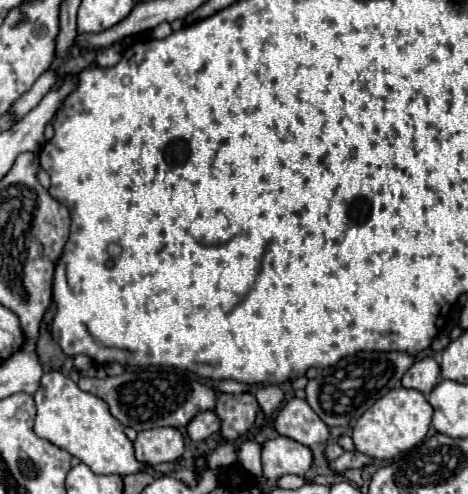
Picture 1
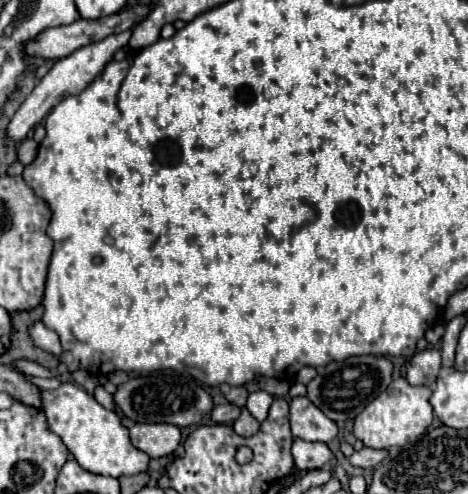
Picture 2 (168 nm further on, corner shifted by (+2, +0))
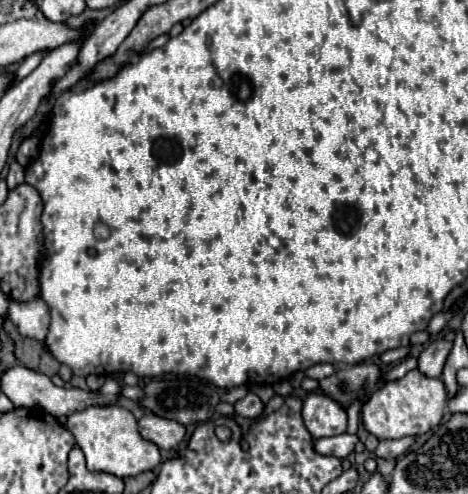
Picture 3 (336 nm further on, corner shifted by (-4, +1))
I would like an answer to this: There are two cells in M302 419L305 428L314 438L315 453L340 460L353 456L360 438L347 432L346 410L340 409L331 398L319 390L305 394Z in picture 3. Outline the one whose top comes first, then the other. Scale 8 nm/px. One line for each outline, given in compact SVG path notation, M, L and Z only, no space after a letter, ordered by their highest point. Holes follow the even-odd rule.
M319 390L310 392L303 396L302 419L305 428L307 428L309 434L311 434L314 440L344 434L348 428L346 410L340 409L340 407L336 405L335 401L332 401L331 398L328 398L328 396L321 393Z
M347 431L338 436L318 438L314 440L315 453L322 456L335 457L340 460L351 458L355 453L354 448L360 440L357 435L351 435Z

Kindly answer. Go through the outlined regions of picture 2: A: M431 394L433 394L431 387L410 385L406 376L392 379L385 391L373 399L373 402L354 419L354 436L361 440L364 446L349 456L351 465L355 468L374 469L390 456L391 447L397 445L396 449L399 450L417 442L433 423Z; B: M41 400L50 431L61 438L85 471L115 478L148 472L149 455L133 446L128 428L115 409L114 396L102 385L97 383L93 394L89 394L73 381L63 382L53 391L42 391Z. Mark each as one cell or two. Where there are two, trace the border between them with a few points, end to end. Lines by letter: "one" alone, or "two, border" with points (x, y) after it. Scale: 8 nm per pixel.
A: two, border (363, 446), (384, 448), (389, 451)
B: two, border (93, 394), (92, 396), (105, 407), (114, 409)

